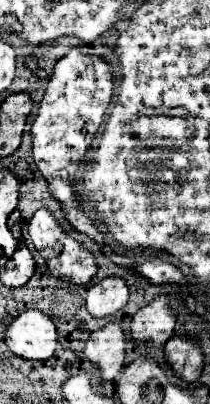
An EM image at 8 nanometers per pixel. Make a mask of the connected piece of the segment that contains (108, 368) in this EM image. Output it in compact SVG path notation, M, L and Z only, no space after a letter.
M111 321L105 327L91 333L83 353L89 361L99 365L101 381L109 381L121 373L127 357L127 345L127 333L121 329L119 323Z

